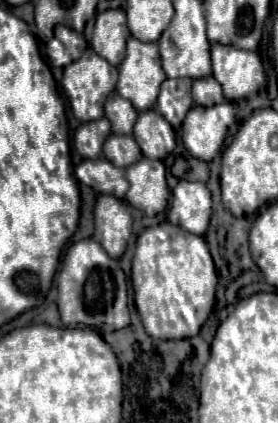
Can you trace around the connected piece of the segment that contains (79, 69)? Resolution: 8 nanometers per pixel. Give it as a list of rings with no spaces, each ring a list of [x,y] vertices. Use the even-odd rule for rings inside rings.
[[[86,49],[84,55],[74,61],[72,65],[64,67],[64,79],[62,79],[62,87],[66,89],[66,95],[70,99],[74,117],[80,119],[82,123],[86,121],[96,121],[98,117],[104,115],[104,103],[106,97],[110,95],[110,91],[114,89],[118,81],[118,69],[114,65],[110,65],[104,57],[98,57],[92,49]]]

